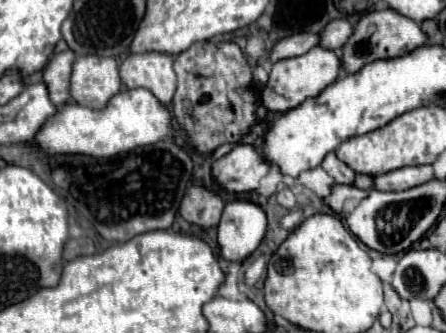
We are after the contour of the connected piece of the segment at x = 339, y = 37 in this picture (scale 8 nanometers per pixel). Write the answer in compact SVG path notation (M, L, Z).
M335 19L325 25L323 33L319 33L319 47L337 51L349 39L351 31L353 31L353 25L347 19Z

